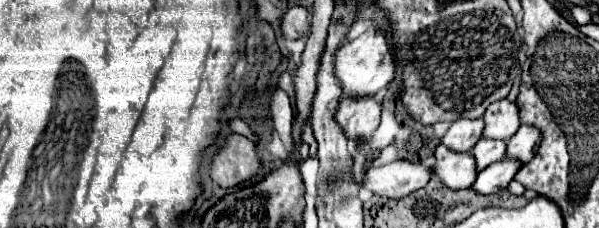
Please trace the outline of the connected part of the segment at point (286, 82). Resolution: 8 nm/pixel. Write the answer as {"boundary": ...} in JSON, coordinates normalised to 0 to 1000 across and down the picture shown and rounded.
{"boundary":[[[481,316],[467,333],[467,386],[484,421],[484,456],[487,456],[487,474],[491,474],[491,509],[494,509],[494,404],[491,404],[491,351],[487,351],[487,333],[484,333]]]}

